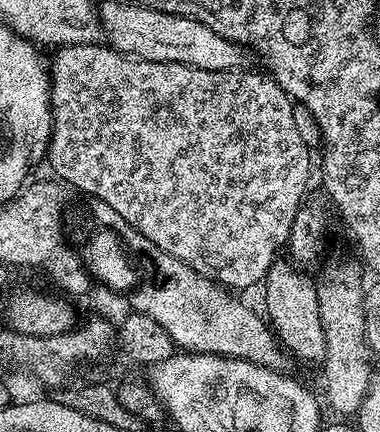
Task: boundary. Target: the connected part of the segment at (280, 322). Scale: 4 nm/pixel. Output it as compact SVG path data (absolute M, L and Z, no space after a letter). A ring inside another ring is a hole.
M284 258L274 260L264 278L264 315L267 317L268 323L286 353L294 352L295 355L306 356L309 360L324 361L325 335L323 334L323 322L319 322L317 284L314 281L309 281L300 272L300 270L302 271L300 267L294 266L288 259L286 260ZM292 266L298 269L292 268Z

